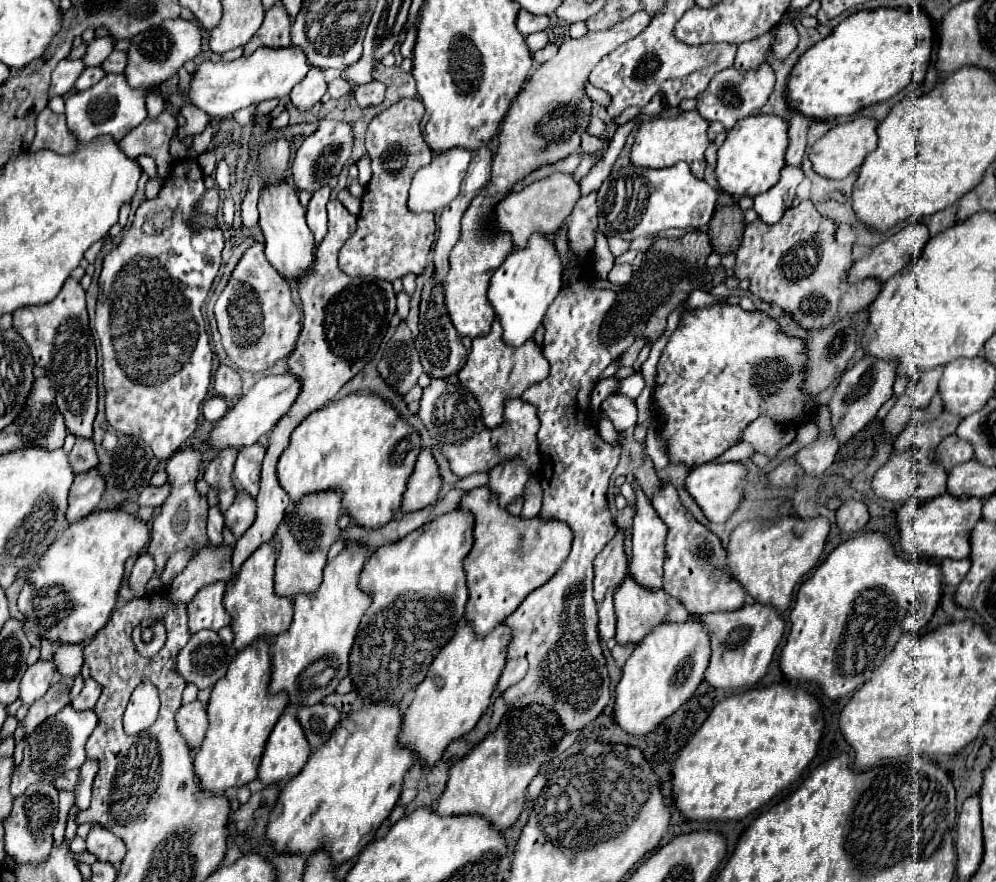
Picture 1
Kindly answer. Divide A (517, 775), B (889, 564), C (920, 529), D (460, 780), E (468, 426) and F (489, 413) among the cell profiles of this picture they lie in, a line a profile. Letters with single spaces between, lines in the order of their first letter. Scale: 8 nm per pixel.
A D
B
C
E
F

